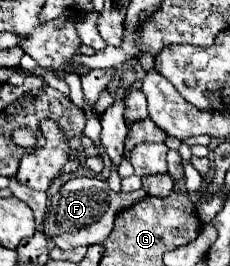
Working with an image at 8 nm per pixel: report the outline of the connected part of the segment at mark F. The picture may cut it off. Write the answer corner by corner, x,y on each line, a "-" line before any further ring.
75,176
67,180
53,196
47,214
45,232
53,238
55,246
69,250
77,246
101,244
113,230
113,220
121,208
132,206
147,196
143,189
135,192
113,192
103,178
95,176

